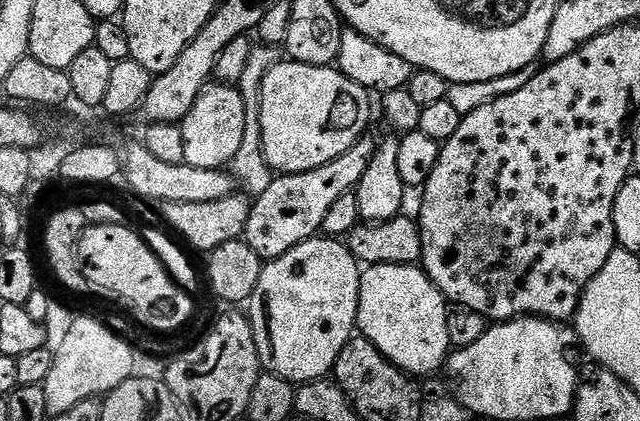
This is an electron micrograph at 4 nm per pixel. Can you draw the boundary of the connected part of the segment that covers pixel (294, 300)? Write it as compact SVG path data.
M336 238L307 240L261 267L258 286L246 304L246 315L252 322L254 342L264 372L272 372L299 386L309 384L311 380L325 379L335 369L338 354L342 354L346 342L357 331L361 271L361 265L347 243Z

